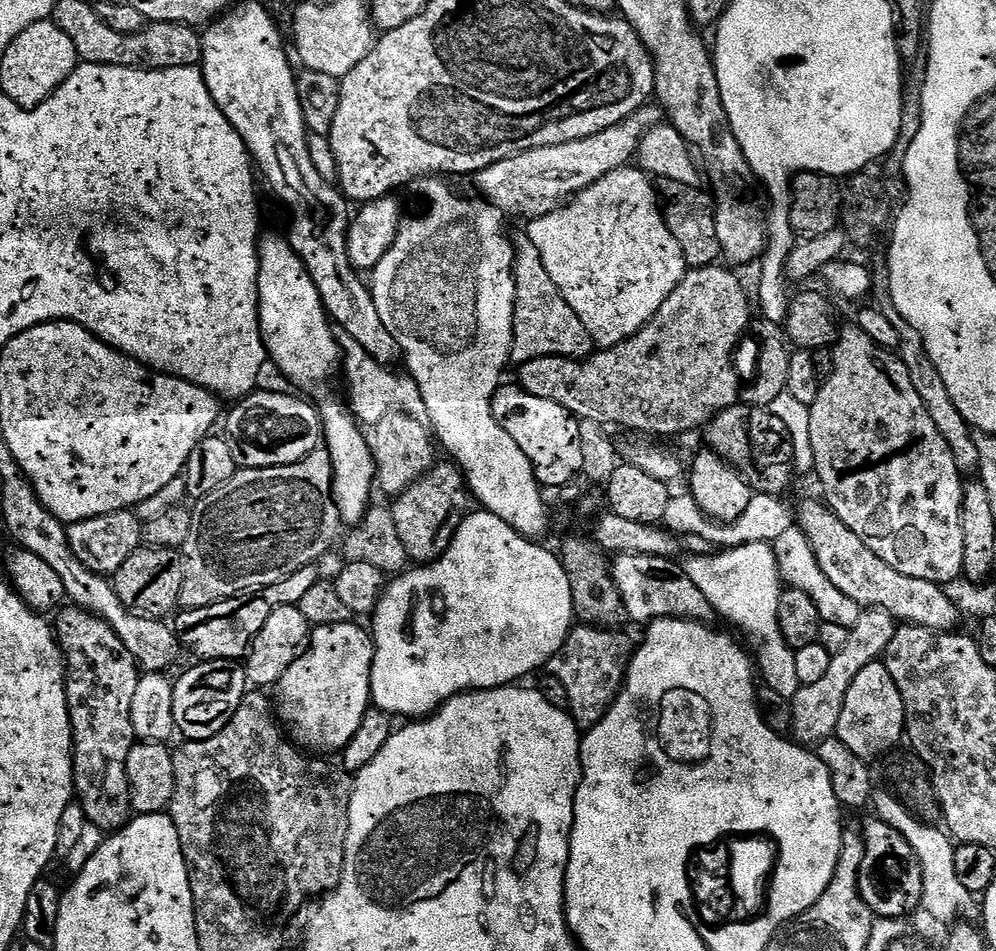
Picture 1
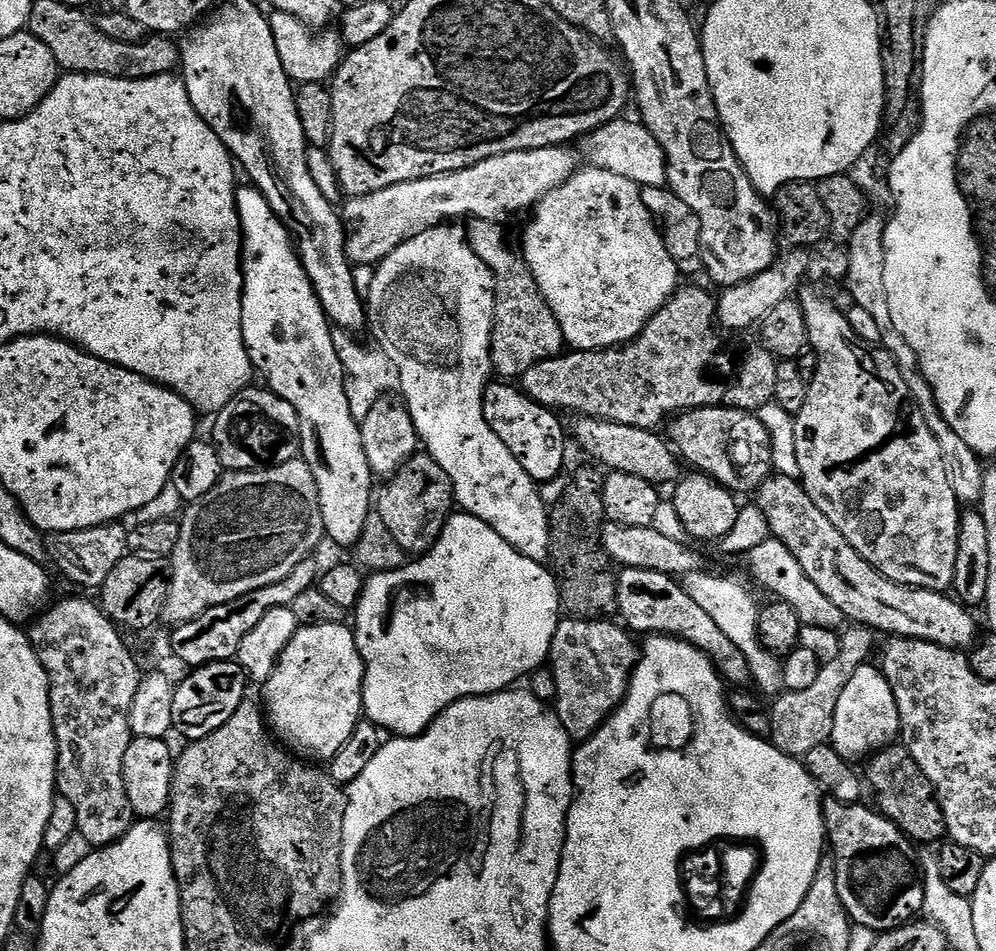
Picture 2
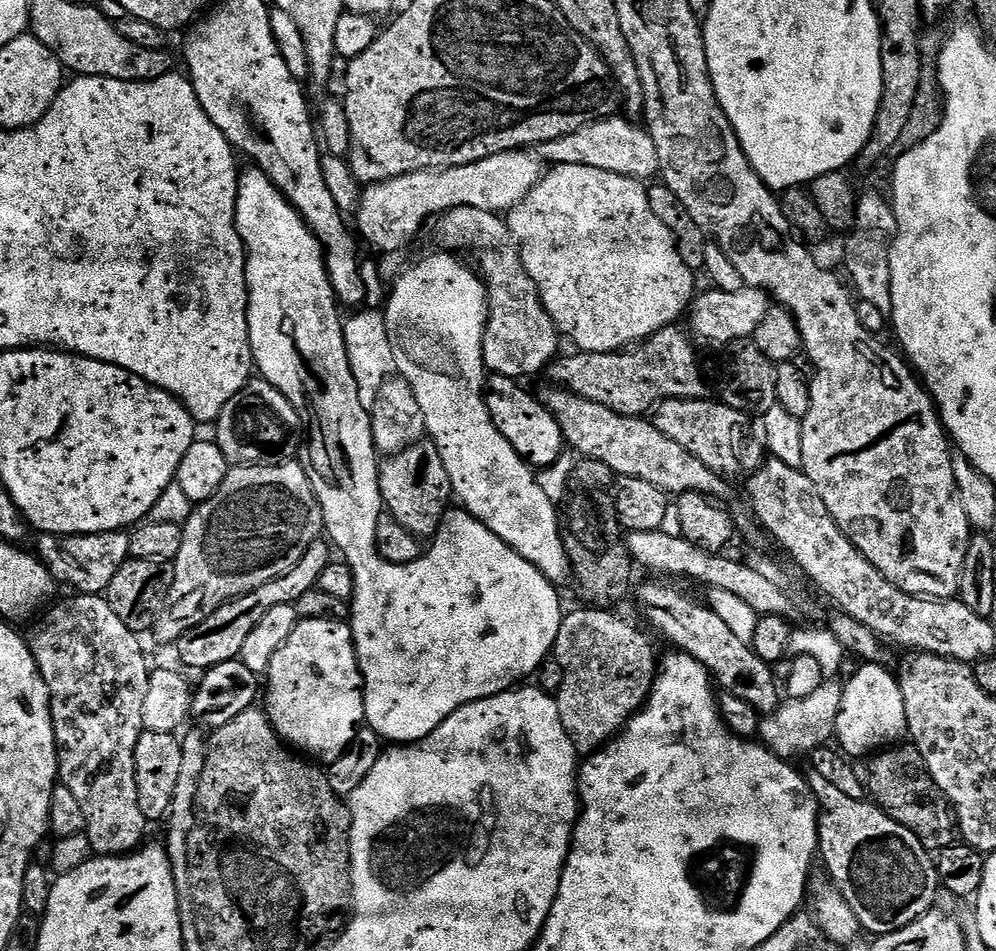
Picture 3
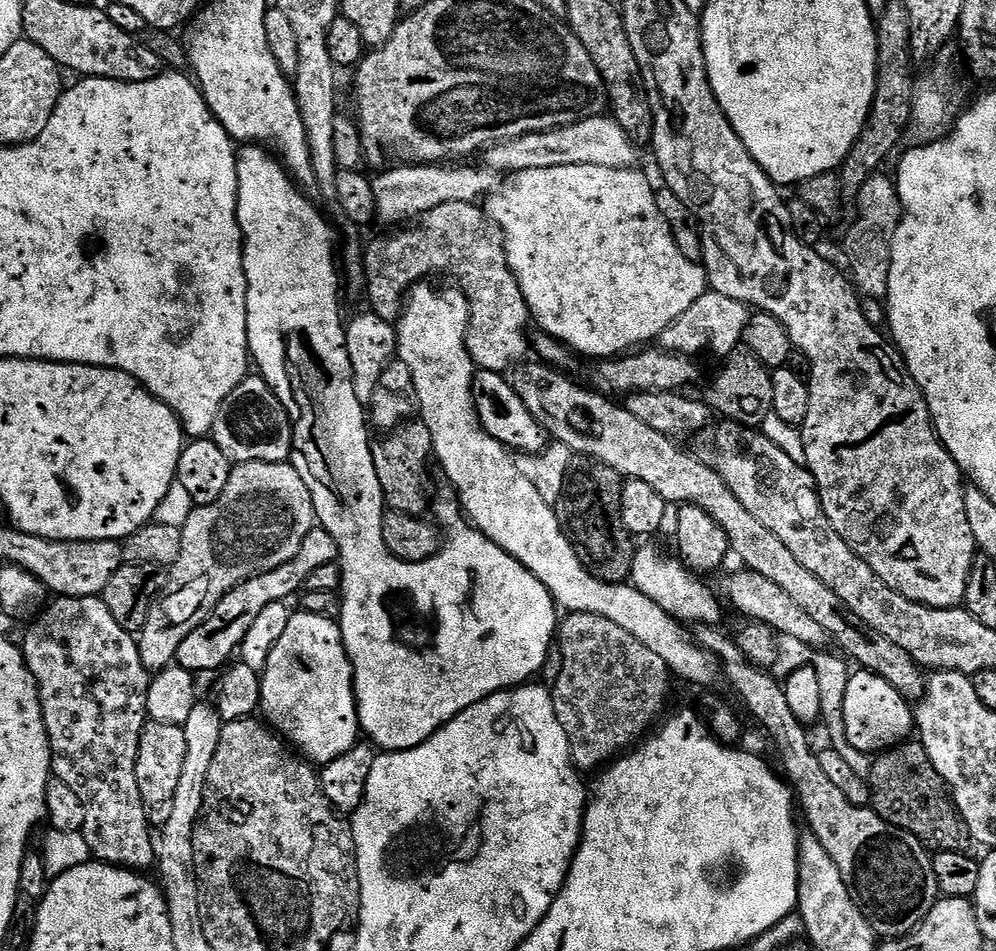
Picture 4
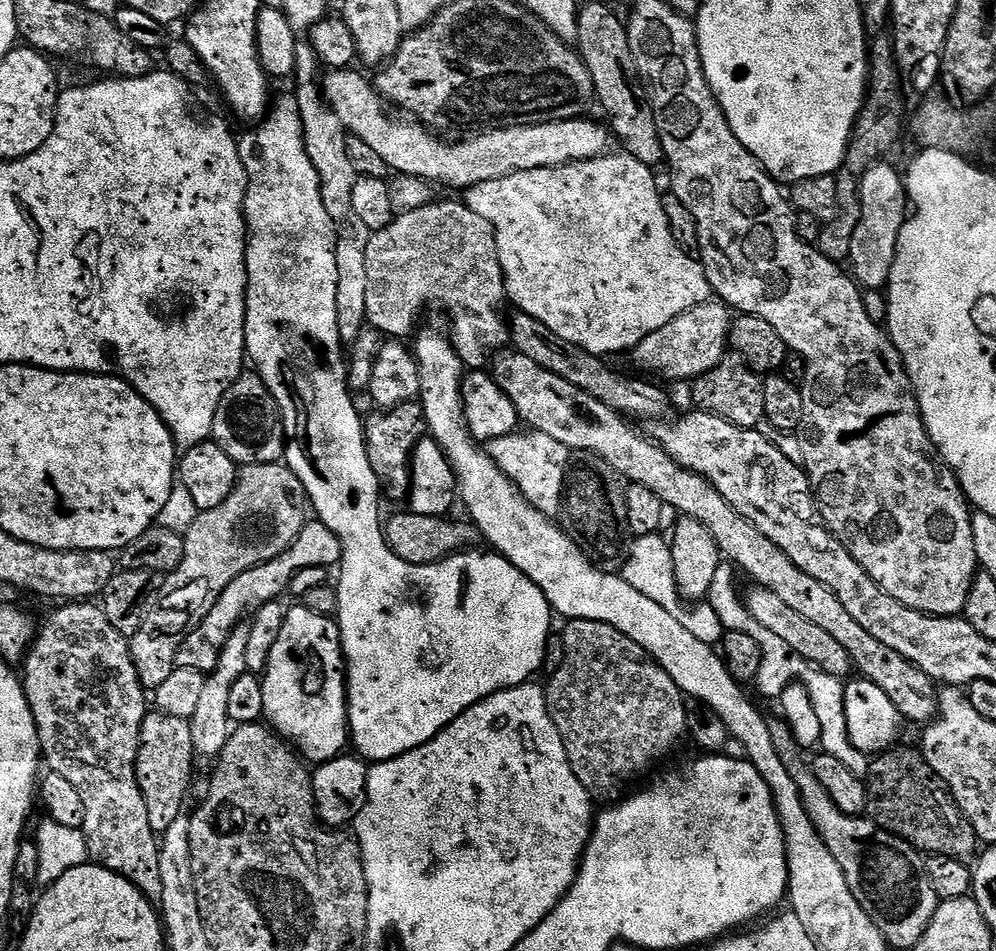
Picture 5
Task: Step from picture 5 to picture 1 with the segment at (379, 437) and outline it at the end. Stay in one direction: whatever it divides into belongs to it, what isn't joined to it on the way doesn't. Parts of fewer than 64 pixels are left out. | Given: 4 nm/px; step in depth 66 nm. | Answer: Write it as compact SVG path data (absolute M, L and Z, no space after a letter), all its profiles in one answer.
M433 463L425 476L418 478L407 491L391 501L392 525L398 530L398 538L402 538L409 561L420 566L431 564L444 553L452 541L453 525L462 523L469 515L470 493L464 473L455 463L447 463Z

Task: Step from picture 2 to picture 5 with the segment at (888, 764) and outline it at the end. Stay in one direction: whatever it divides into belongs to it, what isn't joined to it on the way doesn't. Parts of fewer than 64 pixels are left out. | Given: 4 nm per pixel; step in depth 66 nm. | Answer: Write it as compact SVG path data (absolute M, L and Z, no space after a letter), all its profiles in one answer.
M893 746L879 753L868 765L866 787L871 819L928 856L975 861L978 856L976 831L957 806L952 791L932 769L930 762L926 762L919 747L900 747Z

